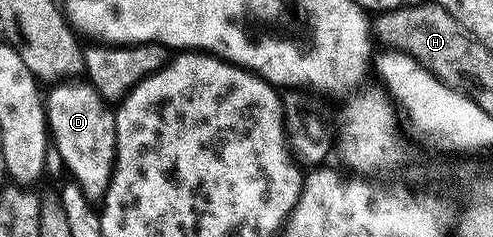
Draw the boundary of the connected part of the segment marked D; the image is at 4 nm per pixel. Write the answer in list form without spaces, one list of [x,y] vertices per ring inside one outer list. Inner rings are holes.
[[[75,78],[54,85],[52,92],[48,91],[45,96],[47,105],[47,127],[53,148],[59,151],[63,164],[72,181],[81,186],[83,192],[93,202],[102,201],[107,187],[111,181],[111,175],[115,169],[115,147],[117,146],[117,130],[115,129],[115,108],[103,99],[93,85],[80,82]]]

